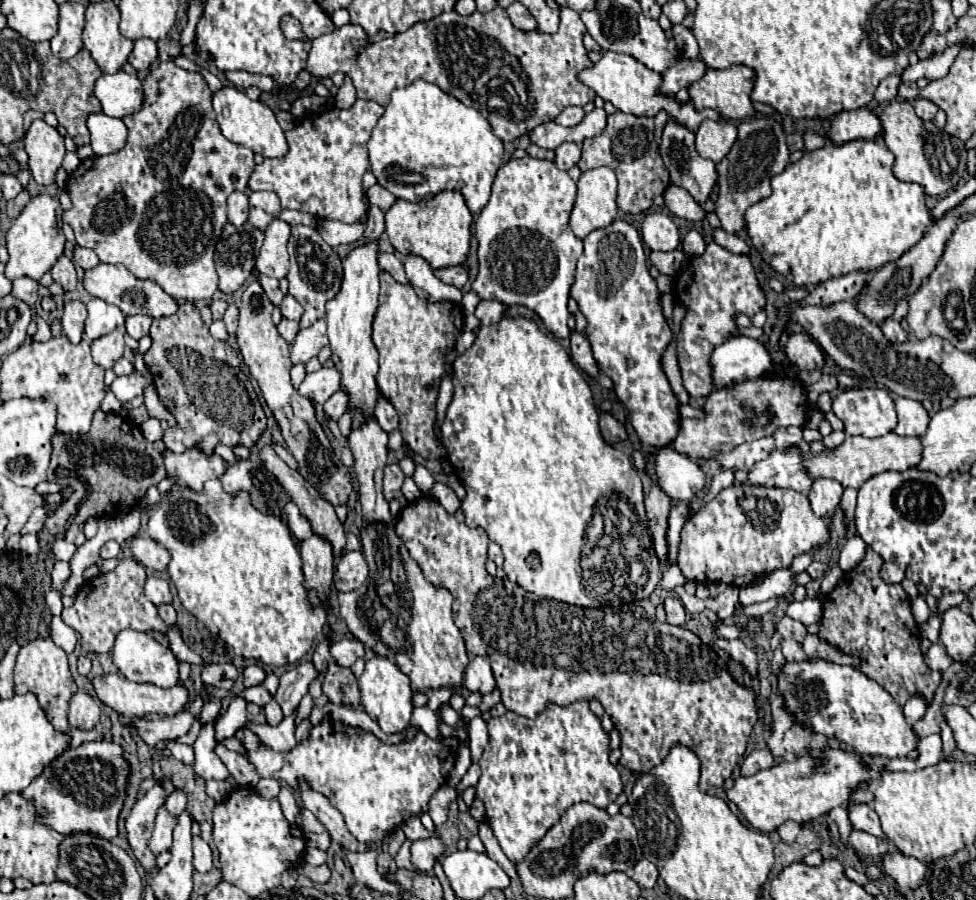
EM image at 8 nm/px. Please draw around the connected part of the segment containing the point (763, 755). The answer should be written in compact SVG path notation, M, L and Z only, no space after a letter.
M755 749L745 757L745 761L741 765L741 775L753 775L761 769L771 767L771 765L773 765L773 755L767 749L761 749L761 751Z

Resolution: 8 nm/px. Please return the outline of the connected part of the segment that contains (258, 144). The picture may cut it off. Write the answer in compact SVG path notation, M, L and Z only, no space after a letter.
M225 85L213 93L213 109L217 115L217 123L221 127L221 133L229 141L245 145L253 153L259 153L263 157L281 157L287 153L287 141L285 141L283 129L279 127L273 111L265 103L251 101L243 91L237 91L237 87Z

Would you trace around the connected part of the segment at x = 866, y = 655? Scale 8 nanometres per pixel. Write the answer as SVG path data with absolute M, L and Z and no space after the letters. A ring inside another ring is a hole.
M867 547L861 565L845 573L843 581L839 581L837 587L823 599L819 637L845 653L861 657L865 663L861 665L861 671L873 681L877 681L899 705L905 705L905 701L915 693L923 693L929 703L941 681L941 673L933 671L919 651L921 633L911 615L909 595L899 583L893 585L881 579L881 565L883 559L875 551L871 551L871 547ZM873 629L883 635L883 647L877 651L877 655L871 653L867 639Z

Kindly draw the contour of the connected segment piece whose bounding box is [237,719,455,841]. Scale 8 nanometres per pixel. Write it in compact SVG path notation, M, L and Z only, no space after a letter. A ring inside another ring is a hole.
M323 719L305 741L281 753L261 745L261 739L247 729L237 731L237 737L261 777L279 779L295 791L301 791L301 783L307 783L333 803L357 841L385 839L409 817L427 813L431 797L443 787L455 767L455 753L443 745L443 735L431 739L423 731L409 741L387 745L367 729Z

